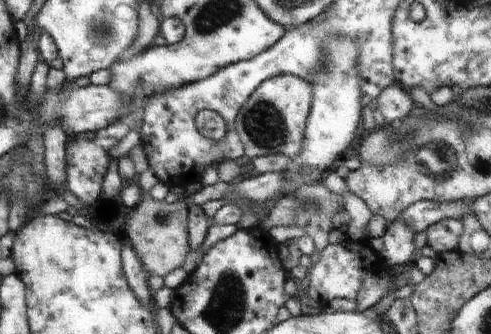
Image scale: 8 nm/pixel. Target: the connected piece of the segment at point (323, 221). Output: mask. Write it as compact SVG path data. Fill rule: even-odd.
M324 182L322 184L306 184L296 188L290 194L282 195L282 198L268 210L268 216L264 218L262 229L264 231L274 228L274 226L286 226L286 228L308 228L308 235L312 238L316 250L316 254L320 254L328 243L328 235L330 226L332 226L332 218L340 210L340 200L338 195L332 193Z

